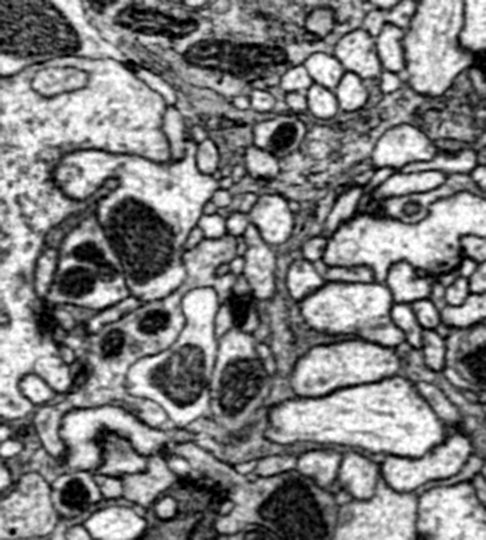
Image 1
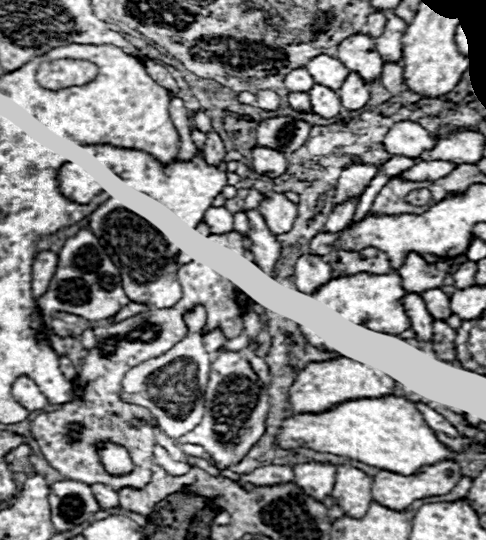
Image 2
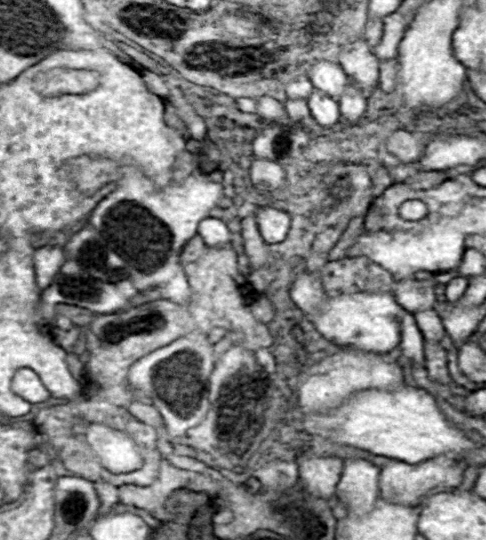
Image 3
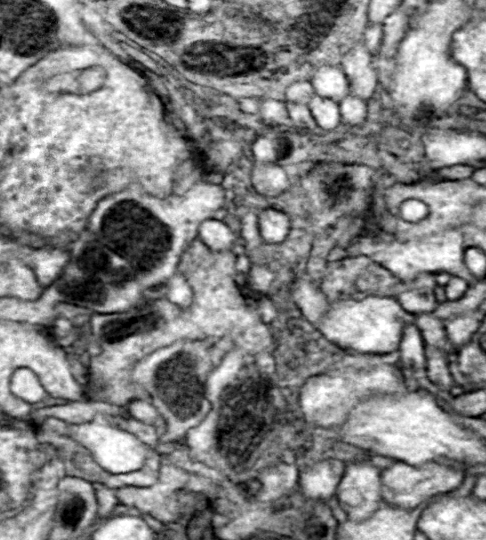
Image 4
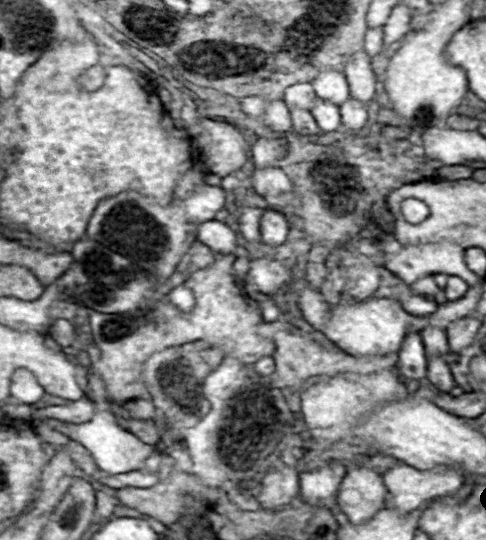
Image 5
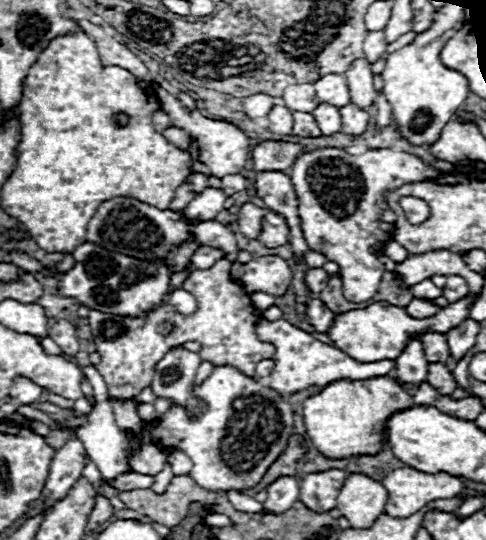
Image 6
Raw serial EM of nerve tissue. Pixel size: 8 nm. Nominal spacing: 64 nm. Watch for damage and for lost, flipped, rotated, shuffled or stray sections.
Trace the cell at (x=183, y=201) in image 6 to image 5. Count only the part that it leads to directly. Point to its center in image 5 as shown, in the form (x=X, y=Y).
(x=189, y=183)

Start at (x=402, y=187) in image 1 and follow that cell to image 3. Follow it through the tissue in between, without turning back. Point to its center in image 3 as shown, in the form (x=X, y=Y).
(x=425, y=180)

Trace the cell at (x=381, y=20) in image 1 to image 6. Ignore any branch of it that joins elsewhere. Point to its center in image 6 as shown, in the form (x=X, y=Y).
(x=374, y=48)

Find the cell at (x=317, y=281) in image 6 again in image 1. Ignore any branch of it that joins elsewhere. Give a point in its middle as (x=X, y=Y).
(x=313, y=251)

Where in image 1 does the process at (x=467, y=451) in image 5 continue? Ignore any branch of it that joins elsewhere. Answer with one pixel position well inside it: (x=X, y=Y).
(x=390, y=417)

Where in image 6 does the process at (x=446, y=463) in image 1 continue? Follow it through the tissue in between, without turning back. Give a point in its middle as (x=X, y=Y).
(x=408, y=491)

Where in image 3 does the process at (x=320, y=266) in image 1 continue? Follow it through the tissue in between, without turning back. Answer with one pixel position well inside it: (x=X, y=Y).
(x=344, y=276)

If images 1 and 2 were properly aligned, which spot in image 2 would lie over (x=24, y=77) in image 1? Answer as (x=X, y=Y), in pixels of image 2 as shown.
(x=29, y=68)

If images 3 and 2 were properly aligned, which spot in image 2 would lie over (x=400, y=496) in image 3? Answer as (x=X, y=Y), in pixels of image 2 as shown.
(x=393, y=508)

